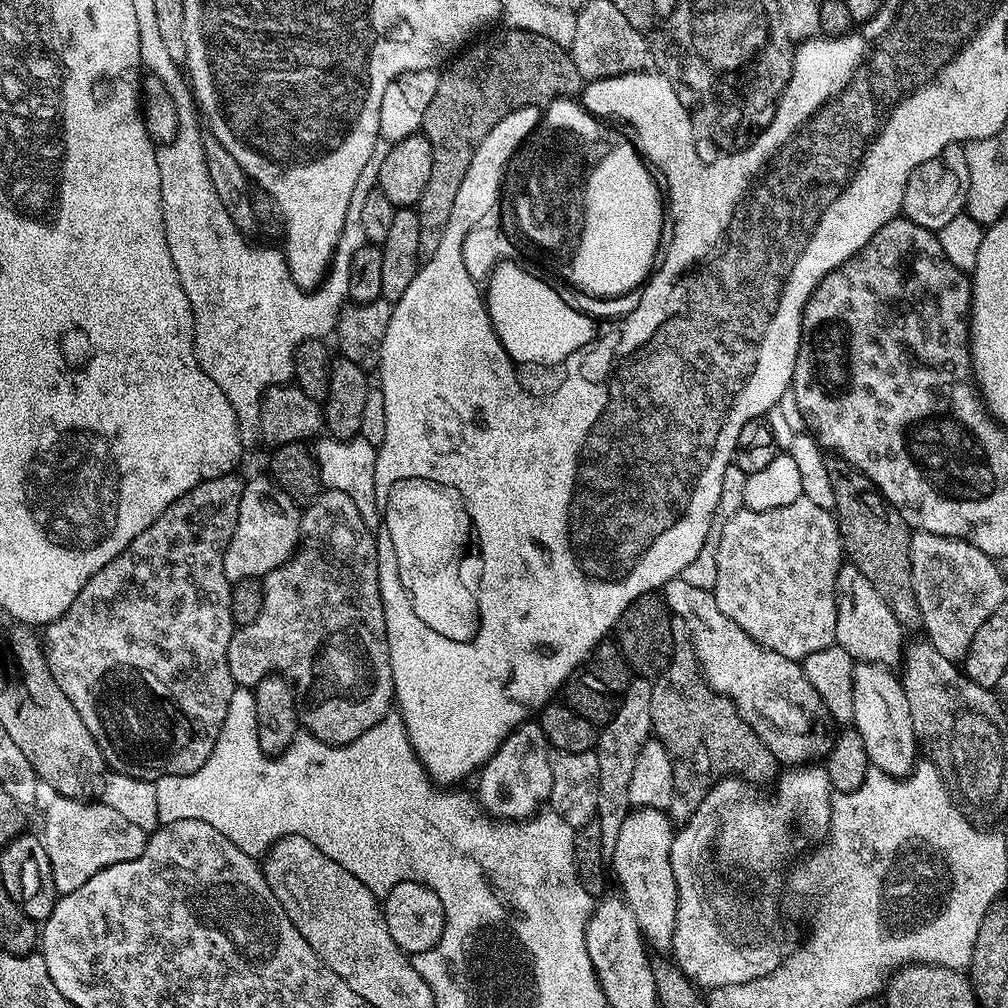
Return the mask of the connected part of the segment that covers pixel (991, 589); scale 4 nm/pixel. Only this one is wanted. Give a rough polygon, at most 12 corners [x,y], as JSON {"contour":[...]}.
{"contour":[[912,532],[920,623],[960,662],[1001,611],[1001,565],[970,542]]}

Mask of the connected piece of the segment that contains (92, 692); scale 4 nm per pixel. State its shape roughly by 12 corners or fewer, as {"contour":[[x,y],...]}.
{"contour":[[245,481],[182,494],[43,629],[105,765],[196,772],[238,686]]}

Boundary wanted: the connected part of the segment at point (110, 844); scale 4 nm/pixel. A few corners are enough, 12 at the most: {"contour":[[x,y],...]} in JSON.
{"contour":[[57,795],[44,849],[57,893],[138,858],[144,832],[106,803]]}

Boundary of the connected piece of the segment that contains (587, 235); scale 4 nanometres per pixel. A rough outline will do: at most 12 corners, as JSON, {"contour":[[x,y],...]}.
{"contour":[[623,145],[583,181],[572,282],[624,315],[662,266],[668,193]]}

